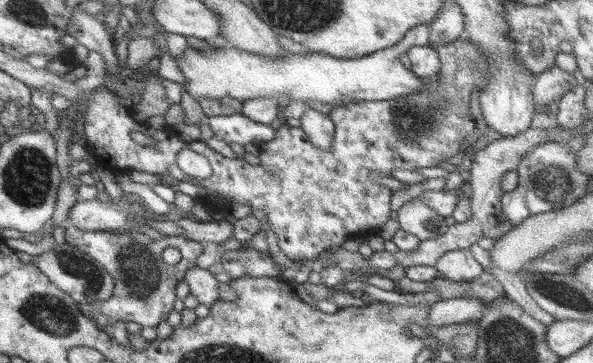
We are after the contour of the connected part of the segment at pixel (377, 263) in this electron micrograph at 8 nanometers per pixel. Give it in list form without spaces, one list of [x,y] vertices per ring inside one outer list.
[[[557,126],[553,129],[532,129],[524,133],[518,134],[515,137],[498,138],[494,141],[489,141],[485,149],[475,151],[472,147],[466,149],[467,155],[467,168],[469,168],[471,176],[469,177],[470,183],[470,209],[471,218],[465,223],[456,223],[448,227],[447,231],[439,237],[420,240],[419,245],[411,250],[397,250],[395,253],[389,253],[383,249],[381,251],[374,251],[370,256],[363,256],[359,252],[351,252],[344,248],[335,248],[330,251],[328,263],[330,266],[337,266],[342,269],[346,274],[350,271],[359,271],[359,269],[369,269],[373,267],[375,271],[392,270],[395,265],[401,267],[413,267],[417,265],[428,265],[429,267],[436,267],[437,260],[448,251],[457,249],[468,249],[479,241],[482,237],[499,238],[505,235],[512,229],[511,223],[503,216],[503,209],[501,208],[500,199],[504,194],[500,186],[502,176],[510,171],[516,171],[518,165],[521,164],[523,156],[529,154],[533,148],[549,143],[555,142],[551,139],[553,134],[559,134],[562,127]]]

